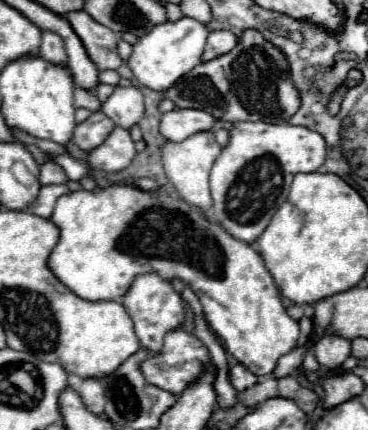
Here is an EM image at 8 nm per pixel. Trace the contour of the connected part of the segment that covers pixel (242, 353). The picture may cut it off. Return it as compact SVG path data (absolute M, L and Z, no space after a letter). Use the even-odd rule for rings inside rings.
M129 178L111 186L95 186L93 190L75 190L57 200L51 220L61 230L61 238L49 256L49 268L77 296L93 302L121 302L137 276L155 272L165 280L179 278L199 296L213 332L225 342L227 352L255 376L271 374L277 360L295 348L299 324L287 314L273 276L261 262L259 250L249 242L233 238L219 222L207 220L201 210L185 202L181 196L173 196L165 186L157 192L141 190L135 186L133 178Z

